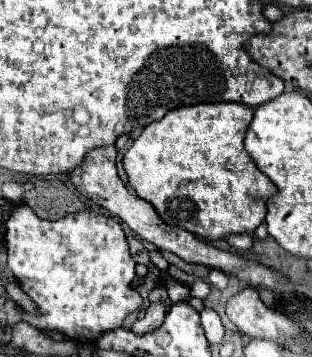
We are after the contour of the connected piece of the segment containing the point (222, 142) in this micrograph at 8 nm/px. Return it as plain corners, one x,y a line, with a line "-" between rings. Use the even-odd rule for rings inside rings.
238,102
186,106
168,112
160,122
148,124
124,154
124,170
138,198
150,202
168,226
180,226
206,240
254,232
266,216
266,200
276,194
276,184
264,176
244,150
244,134
254,110

